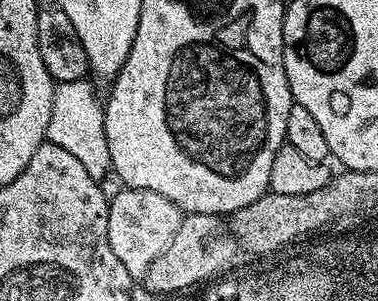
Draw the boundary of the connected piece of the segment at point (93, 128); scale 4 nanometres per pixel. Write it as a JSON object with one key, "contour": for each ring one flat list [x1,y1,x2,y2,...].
{"contour":[[69,80,56,85,46,141,57,144,57,148,65,148,65,152,70,152,85,167,89,176,103,180,106,174,112,173,109,140,105,136,103,119,104,103,95,95,95,90,89,83,87,80]]}

